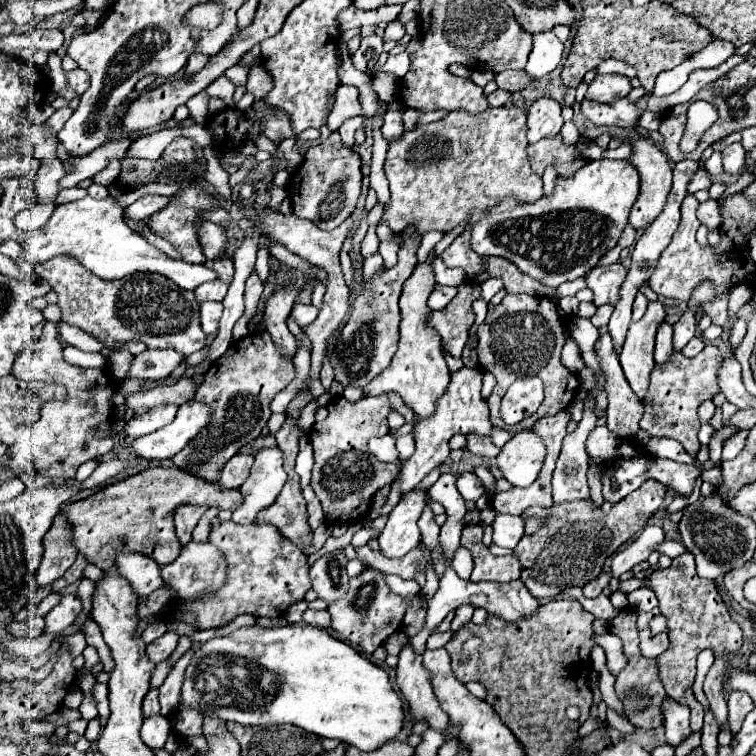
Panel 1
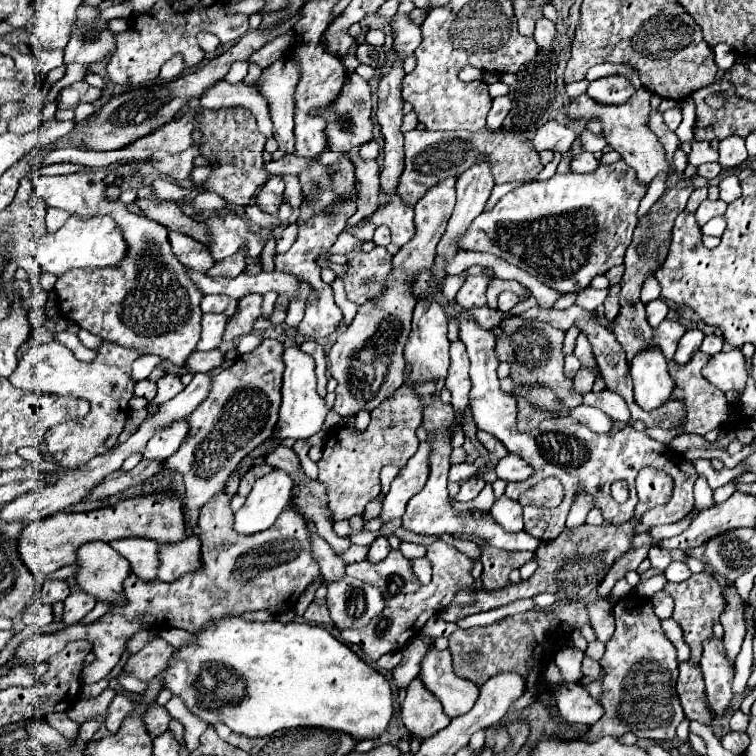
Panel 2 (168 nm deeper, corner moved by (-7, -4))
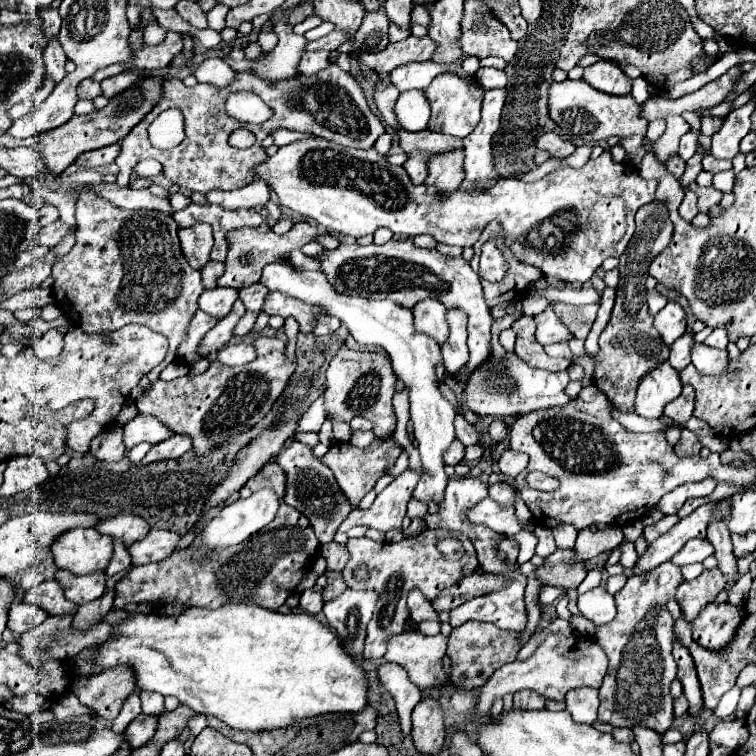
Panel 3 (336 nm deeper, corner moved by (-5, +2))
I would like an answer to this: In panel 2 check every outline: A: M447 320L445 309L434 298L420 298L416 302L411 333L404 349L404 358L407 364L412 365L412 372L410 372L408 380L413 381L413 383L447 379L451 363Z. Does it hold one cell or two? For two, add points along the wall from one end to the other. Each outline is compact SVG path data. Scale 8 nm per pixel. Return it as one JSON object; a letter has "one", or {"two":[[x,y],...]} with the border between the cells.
{"A":"one"}

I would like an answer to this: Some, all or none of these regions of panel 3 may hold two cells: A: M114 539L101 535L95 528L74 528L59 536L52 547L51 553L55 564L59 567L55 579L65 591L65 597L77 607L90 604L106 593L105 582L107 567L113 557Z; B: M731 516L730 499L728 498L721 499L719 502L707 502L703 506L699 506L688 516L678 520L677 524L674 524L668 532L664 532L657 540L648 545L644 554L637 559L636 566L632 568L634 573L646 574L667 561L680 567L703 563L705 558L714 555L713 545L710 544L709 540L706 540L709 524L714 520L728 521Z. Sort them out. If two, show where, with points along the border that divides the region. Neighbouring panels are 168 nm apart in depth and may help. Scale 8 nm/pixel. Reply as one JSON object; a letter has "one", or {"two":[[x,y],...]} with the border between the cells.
{"A":{"two":[[59,569],[71,571],[76,575],[91,574],[95,571],[103,572]]},"B":{"two":[[705,539],[692,537],[670,560]]}}

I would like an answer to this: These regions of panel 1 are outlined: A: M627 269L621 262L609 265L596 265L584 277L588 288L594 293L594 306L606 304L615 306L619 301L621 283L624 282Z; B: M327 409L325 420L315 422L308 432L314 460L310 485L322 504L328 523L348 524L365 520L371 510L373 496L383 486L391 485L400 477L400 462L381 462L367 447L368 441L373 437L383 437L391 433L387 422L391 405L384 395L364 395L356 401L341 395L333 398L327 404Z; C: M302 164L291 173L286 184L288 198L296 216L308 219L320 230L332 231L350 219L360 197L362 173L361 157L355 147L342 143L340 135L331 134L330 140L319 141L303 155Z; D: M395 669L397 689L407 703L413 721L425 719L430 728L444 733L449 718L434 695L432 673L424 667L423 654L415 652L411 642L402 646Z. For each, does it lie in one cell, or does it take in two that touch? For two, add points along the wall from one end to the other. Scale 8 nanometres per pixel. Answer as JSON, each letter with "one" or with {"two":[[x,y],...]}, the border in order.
{"A":"one","B":"one","C":"one","D":"one"}

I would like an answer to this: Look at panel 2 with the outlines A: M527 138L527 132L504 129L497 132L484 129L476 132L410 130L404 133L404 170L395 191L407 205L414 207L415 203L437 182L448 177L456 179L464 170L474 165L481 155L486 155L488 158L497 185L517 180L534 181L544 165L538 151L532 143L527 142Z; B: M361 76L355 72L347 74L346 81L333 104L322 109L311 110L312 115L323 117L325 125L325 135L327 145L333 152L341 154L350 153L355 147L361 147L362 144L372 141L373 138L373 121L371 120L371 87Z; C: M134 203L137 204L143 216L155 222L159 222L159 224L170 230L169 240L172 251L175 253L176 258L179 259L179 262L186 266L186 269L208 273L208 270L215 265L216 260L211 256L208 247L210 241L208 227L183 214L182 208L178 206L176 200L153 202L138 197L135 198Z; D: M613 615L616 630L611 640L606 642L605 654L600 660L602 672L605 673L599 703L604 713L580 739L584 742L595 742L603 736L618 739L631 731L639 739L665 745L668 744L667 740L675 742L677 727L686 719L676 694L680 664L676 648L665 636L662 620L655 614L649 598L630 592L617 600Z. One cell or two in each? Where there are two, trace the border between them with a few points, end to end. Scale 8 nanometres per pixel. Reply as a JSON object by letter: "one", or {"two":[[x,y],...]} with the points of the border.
{"A":"one","B":"one","C":{"two":[[170,231],[179,231],[207,245]]},"D":"one"}

